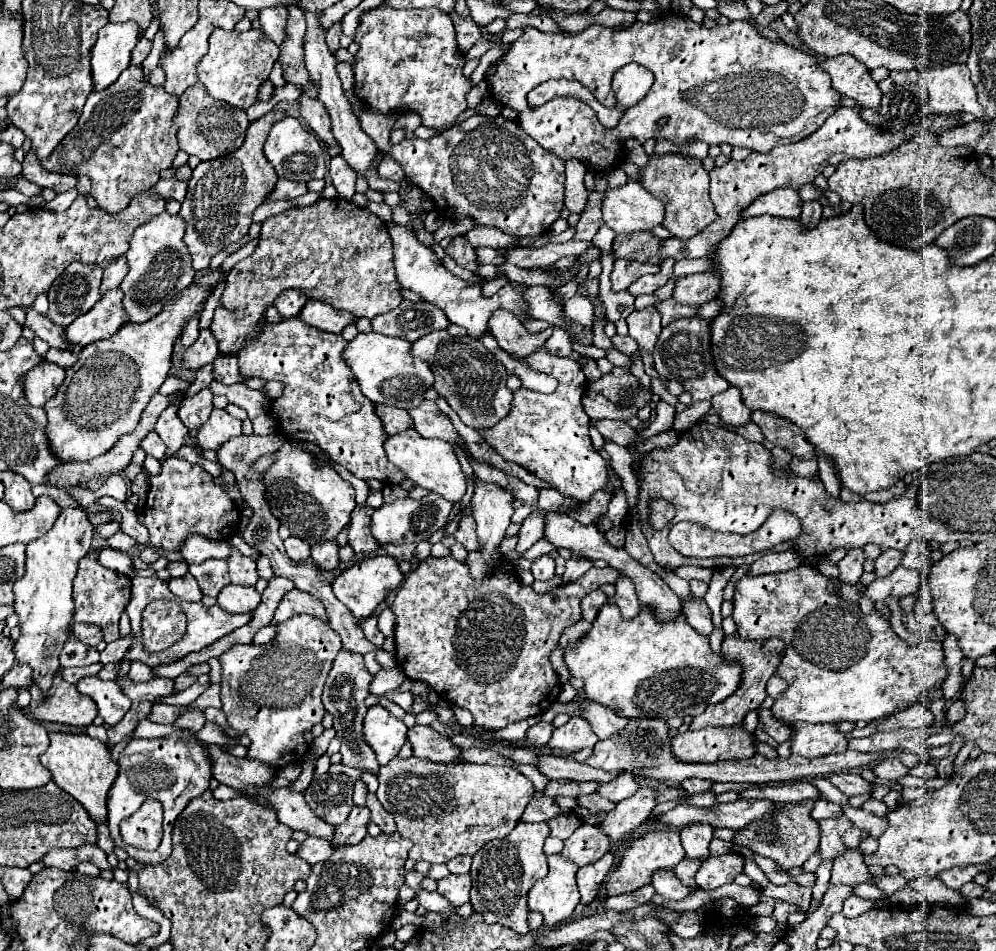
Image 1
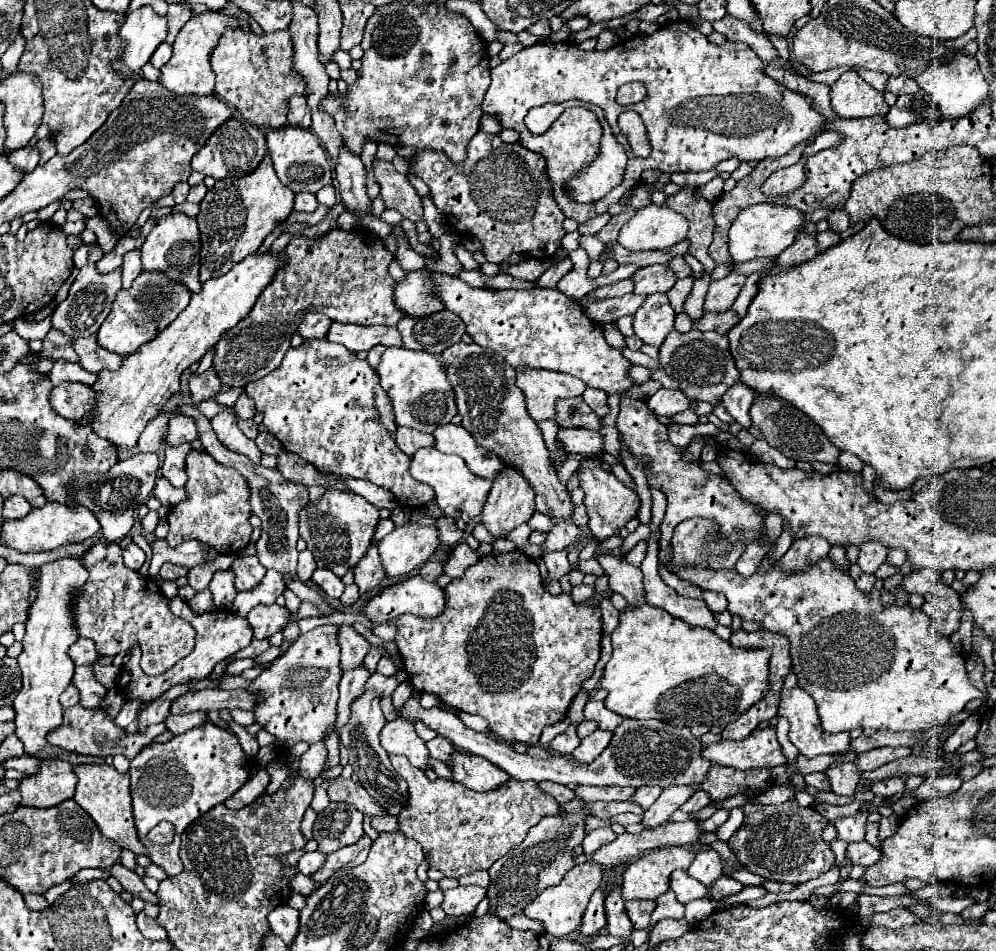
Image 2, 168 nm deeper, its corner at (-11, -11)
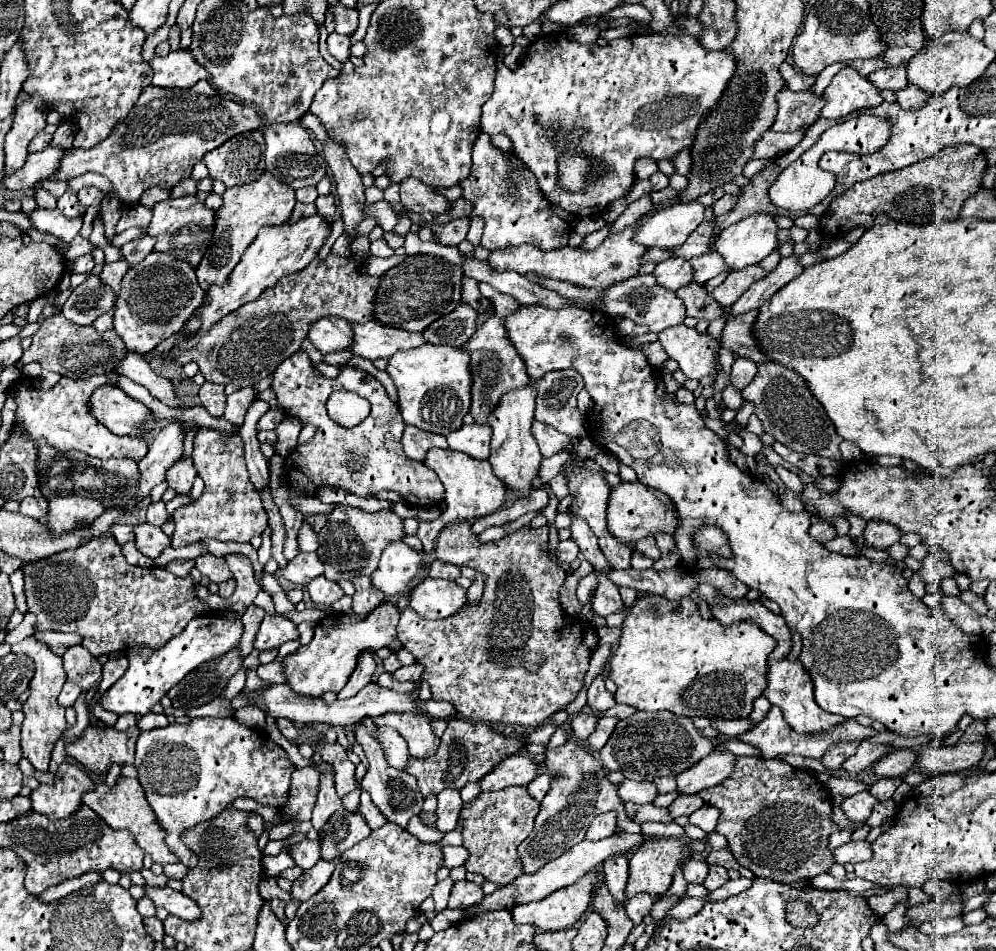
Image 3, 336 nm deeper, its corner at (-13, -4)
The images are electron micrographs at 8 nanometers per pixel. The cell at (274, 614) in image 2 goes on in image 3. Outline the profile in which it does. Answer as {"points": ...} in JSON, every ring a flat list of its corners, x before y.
{"points":[[274,612,274,614,266,614,264,620,260,622,260,628,254,640,254,648,258,650,278,648,286,640,296,640,296,638,298,638,296,624,290,618]]}

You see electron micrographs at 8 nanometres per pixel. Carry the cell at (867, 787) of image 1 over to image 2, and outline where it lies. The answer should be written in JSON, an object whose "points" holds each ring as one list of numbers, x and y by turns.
{"points":[[842,761,842,763,834,763,826,769,826,777,832,783,832,791,836,795,844,795,844,797,852,797,856,791,856,765,850,761]]}

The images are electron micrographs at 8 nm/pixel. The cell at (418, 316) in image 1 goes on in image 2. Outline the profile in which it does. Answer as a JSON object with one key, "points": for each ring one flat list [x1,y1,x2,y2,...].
{"points":[[440,311,428,317,402,317,398,323,404,347,420,349,428,353,442,353,450,345,458,343,466,333,464,321,452,311]]}

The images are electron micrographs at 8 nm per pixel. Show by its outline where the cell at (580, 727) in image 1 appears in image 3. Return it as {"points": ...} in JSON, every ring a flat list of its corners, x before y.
{"points":[[610,716,600,718,598,724,596,724,596,730,594,730,594,732,590,734,590,738,586,740,586,742,588,742,588,748,594,750,594,752,600,750,600,748,606,744,606,740,610,738,616,722,618,722,618,718,610,718]]}

